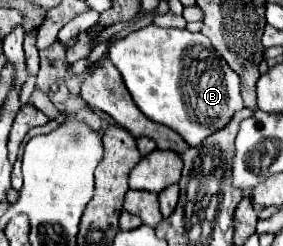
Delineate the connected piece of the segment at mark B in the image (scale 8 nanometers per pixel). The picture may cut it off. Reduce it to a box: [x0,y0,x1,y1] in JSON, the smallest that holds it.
[108,24,244,148]

